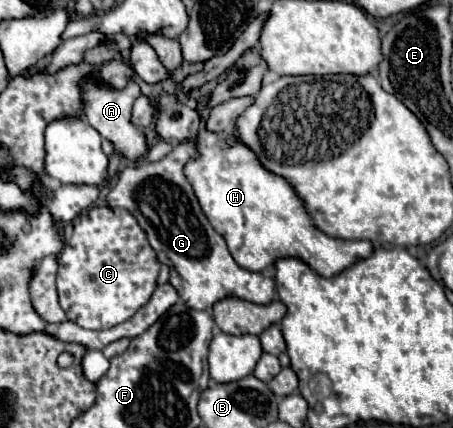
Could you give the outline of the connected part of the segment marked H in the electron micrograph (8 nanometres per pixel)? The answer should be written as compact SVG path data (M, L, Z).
M202 111L202 125L198 131L200 157L190 161L184 167L184 173L194 187L204 215L226 239L228 249L240 267L248 271L264 271L282 257L298 257L318 275L336 277L342 269L354 265L354 261L374 253L370 241L344 241L318 231L290 183L268 173L258 163L256 155L238 143L234 131L224 137L206 131L206 117L208 111Z

